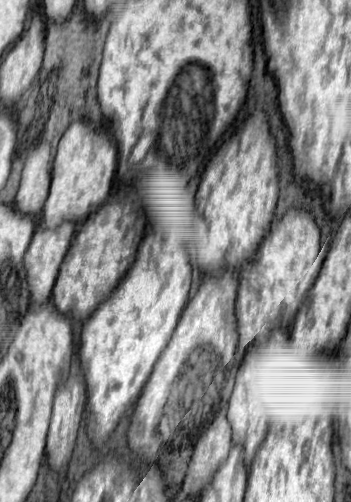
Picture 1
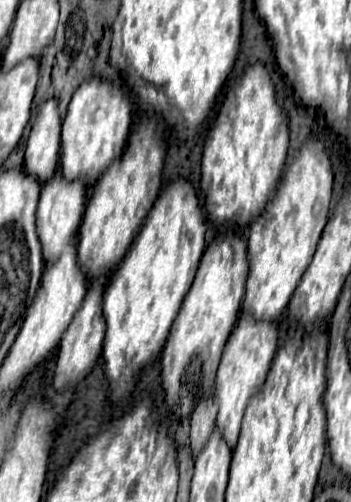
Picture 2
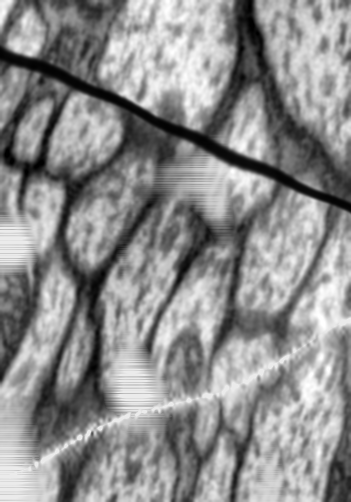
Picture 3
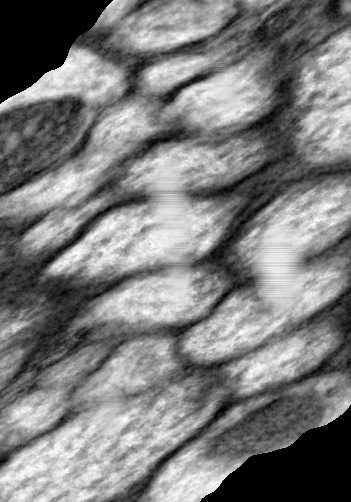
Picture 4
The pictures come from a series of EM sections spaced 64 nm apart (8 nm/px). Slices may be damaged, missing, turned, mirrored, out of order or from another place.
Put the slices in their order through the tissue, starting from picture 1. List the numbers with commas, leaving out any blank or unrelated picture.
1, 3, 2, 4

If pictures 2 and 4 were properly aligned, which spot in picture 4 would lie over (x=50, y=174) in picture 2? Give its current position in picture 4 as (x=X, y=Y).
(x=144, y=102)

